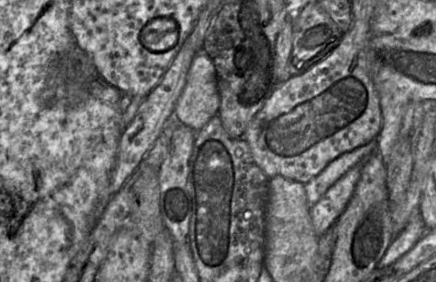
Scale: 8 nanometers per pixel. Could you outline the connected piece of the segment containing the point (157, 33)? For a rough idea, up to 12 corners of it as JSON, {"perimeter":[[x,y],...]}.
{"perimeter":[[153,19],[139,38],[152,52],[166,51],[177,42],[177,23]]}

